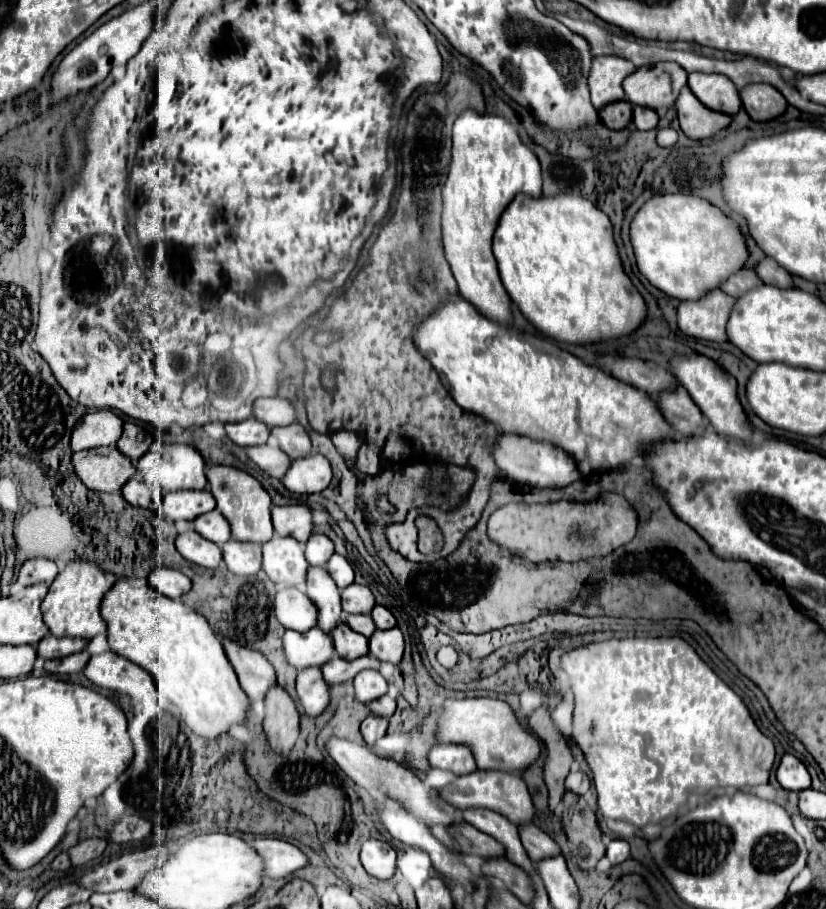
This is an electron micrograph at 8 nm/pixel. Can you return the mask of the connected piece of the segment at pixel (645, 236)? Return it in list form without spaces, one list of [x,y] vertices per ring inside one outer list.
[[[664,194],[648,200],[630,226],[630,238],[636,252],[640,272],[672,298],[678,300],[700,300],[714,288],[720,288],[732,274],[740,272],[748,260],[746,236],[740,230],[740,224],[728,218],[718,206],[712,206],[708,200],[688,194]]]

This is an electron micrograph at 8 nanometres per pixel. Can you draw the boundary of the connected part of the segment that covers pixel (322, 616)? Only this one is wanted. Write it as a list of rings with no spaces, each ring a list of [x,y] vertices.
[[[308,566],[306,570],[306,594],[318,606],[318,626],[330,634],[332,628],[342,620],[340,590],[334,584],[326,568]]]

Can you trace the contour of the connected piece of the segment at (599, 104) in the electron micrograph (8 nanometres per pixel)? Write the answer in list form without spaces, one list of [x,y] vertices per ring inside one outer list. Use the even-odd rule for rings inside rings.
[[[620,56],[594,58],[590,78],[588,78],[594,108],[602,110],[612,102],[624,100],[626,94],[622,90],[622,80],[634,70],[636,66],[630,60],[624,60]]]

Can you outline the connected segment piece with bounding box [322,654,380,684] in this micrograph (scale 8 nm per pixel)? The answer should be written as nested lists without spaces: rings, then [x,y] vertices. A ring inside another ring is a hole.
[[[370,654],[360,656],[360,658],[356,658],[356,660],[344,660],[344,658],[336,656],[336,658],[332,658],[330,662],[326,662],[326,664],[322,666],[322,672],[324,672],[324,680],[326,680],[328,684],[336,684],[336,682],[354,680],[354,676],[356,676],[358,672],[366,670],[366,668],[370,668],[370,670],[380,670],[380,662],[378,662],[374,656],[370,656]]]

